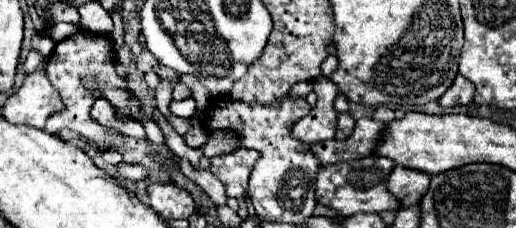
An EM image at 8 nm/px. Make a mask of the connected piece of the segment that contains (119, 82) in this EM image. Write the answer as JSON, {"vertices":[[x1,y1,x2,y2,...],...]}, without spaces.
{"vertices":[[77,31,75,35,59,41,53,49,53,53,47,59,47,77,51,81,51,85,59,91,63,103,67,105,65,111,57,111,47,119,45,131,49,133,57,133,63,127,69,127,73,131,77,131,89,145,93,145,99,151,111,151,111,149,119,149,125,145,125,135,121,131,115,131,107,125,101,125,99,121,95,121,91,117,91,107,97,99,103,97,101,89,97,85,93,85,91,89,83,87,83,81,91,81,91,83,107,83,111,87,119,87,127,93,133,93,127,85,125,77,119,77,115,71,115,61,113,61,113,41,107,35,99,35,99,33,89,33,89,31]]}

